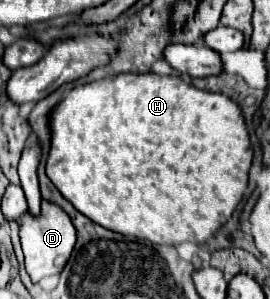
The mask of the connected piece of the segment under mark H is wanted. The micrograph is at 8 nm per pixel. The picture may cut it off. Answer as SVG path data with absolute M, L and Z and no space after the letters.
M120 74L116 78L106 78L106 80L78 86L60 102L60 106L54 108L50 116L50 126L52 126L52 146L46 162L46 174L52 180L52 184L78 212L88 216L92 222L124 236L136 236L140 240L148 240L152 244L164 244L164 246L176 246L182 242L206 244L232 218L236 206L240 204L248 188L248 172L250 172L254 152L252 152L248 124L244 120L240 106L224 94L198 90L186 80L182 80L180 76Z

